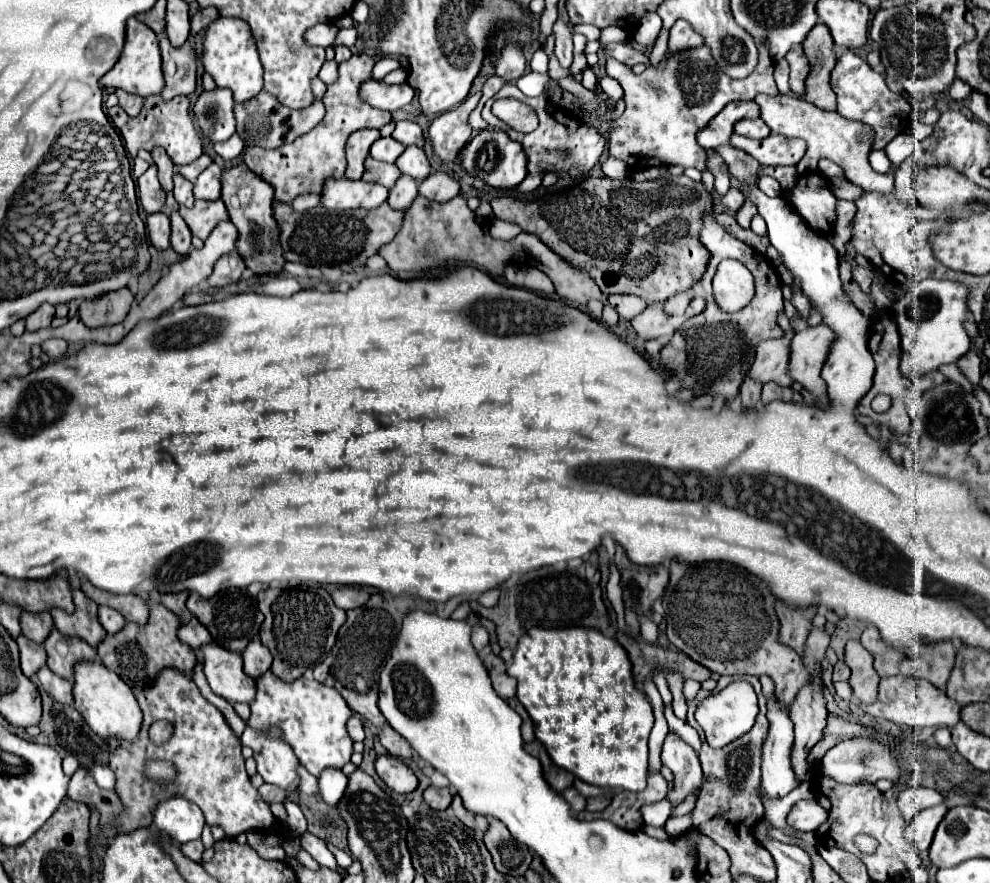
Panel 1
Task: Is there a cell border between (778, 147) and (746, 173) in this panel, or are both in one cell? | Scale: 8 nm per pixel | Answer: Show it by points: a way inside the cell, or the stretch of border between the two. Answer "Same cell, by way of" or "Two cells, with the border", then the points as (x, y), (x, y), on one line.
Two cells, with the border (729, 145), (733, 146), (733, 148), (737, 148), (737, 150), (743, 150), (752, 158), (755, 158), (755, 161), (758, 161), (761, 164), (761, 166)

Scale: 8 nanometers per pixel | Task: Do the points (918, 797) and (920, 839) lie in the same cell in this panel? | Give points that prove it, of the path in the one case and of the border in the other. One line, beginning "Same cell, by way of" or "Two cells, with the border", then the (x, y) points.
Two cells, with the border (910, 823), (920, 812), (922, 812), (922, 810), (926, 810), (926, 808), (932, 808), (932, 806), (937, 806), (938, 804), (941, 804), (945, 801)

